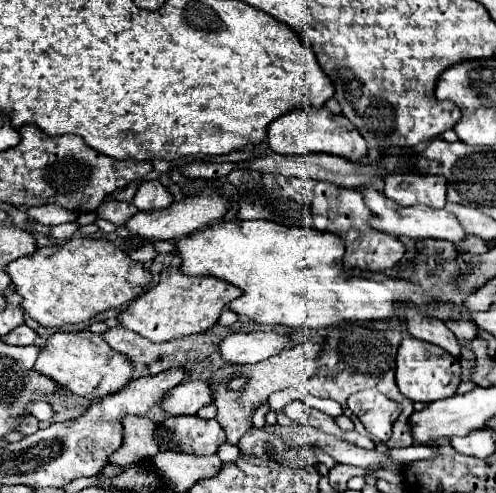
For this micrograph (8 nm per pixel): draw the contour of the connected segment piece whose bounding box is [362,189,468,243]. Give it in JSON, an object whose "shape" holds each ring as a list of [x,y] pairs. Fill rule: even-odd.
{"shape":[[[362,189],[362,195],[366,199],[366,205],[372,209],[376,219],[370,221],[374,229],[380,229],[394,237],[410,237],[410,239],[444,239],[450,243],[462,243],[466,239],[466,231],[458,217],[448,213],[446,209],[430,209],[426,205],[414,205],[414,207],[398,207],[394,201],[386,199],[382,193],[372,189]]]}

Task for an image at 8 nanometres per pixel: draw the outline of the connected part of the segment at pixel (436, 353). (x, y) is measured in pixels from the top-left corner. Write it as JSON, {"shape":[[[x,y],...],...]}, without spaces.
{"shape":[[[406,337],[400,343],[396,355],[396,385],[404,397],[414,403],[432,403],[438,399],[452,397],[460,385],[460,363],[456,357],[450,357],[442,347]]]}

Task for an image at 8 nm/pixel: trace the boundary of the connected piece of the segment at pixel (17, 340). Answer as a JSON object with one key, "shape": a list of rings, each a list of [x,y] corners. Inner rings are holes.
{"shape":[[[20,325],[10,335],[4,337],[4,341],[10,345],[34,345],[36,339],[38,339],[38,333],[28,325]]]}

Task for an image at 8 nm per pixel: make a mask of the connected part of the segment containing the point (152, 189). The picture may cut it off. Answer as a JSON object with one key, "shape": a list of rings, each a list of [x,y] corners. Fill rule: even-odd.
{"shape":[[[146,181],[136,191],[132,203],[140,211],[160,211],[160,209],[166,209],[172,201],[174,201],[174,197],[160,181]]]}

